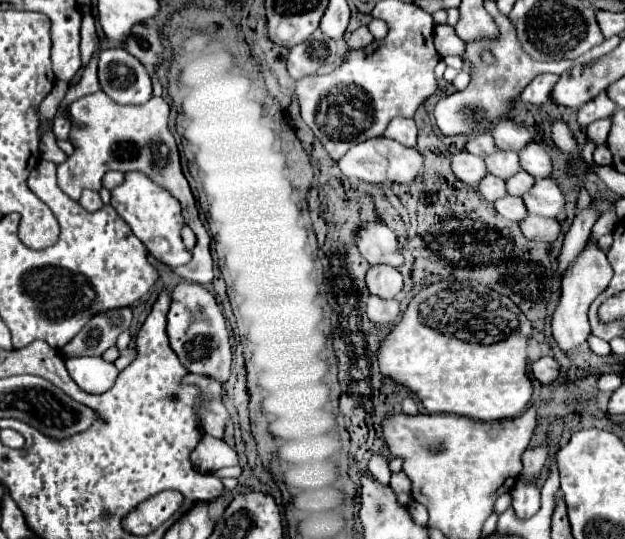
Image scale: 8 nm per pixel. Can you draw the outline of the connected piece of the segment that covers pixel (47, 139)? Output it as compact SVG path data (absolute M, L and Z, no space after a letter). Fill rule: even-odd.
M47 130L41 134L41 140L39 140L39 150L41 150L41 158L43 160L49 160L53 164L61 164L67 156L65 152L57 146L57 138L53 134L53 130Z

